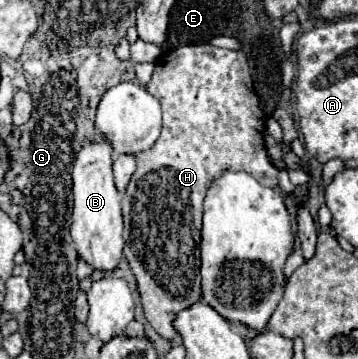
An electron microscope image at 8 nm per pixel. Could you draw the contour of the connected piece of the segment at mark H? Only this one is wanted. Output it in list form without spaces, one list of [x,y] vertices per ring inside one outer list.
[[[186,44],[156,60],[152,80],[146,90],[162,104],[162,132],[152,148],[136,154],[136,172],[126,186],[122,200],[124,212],[124,256],[138,280],[146,320],[154,330],[170,340],[180,342],[172,320],[176,312],[190,308],[202,298],[200,284],[200,234],[202,202],[212,178],[226,170],[244,170],[268,188],[278,186],[278,168],[272,166],[264,146],[266,114],[260,110],[258,96],[252,88],[251,69],[242,50],[224,50],[212,44]]]

